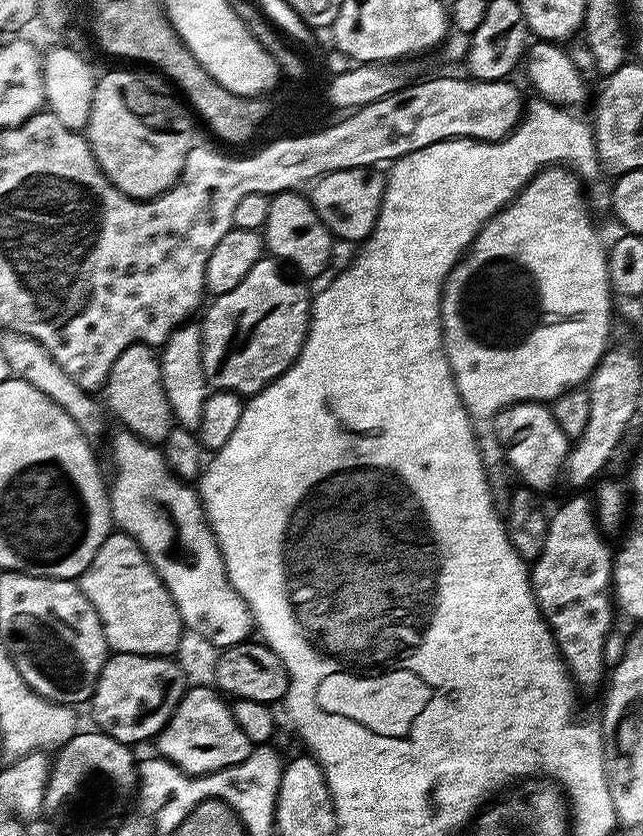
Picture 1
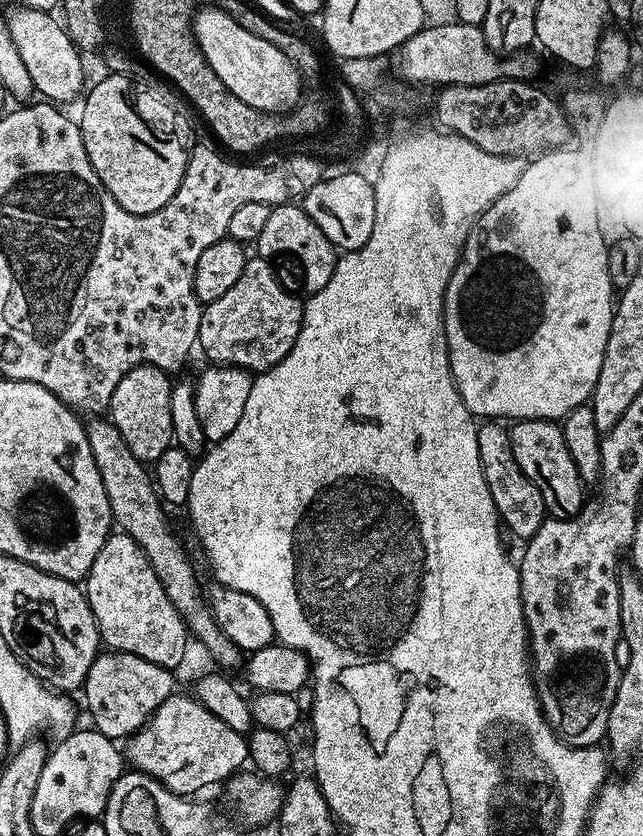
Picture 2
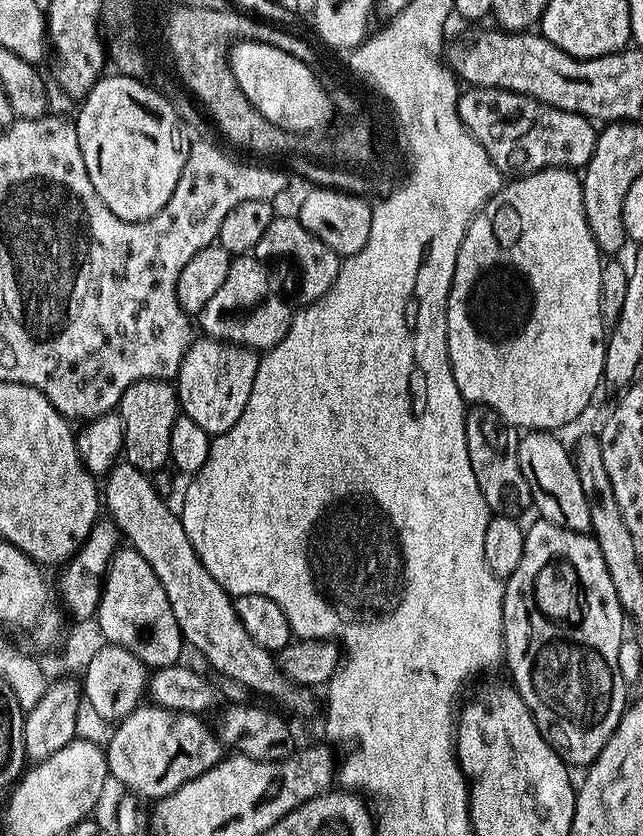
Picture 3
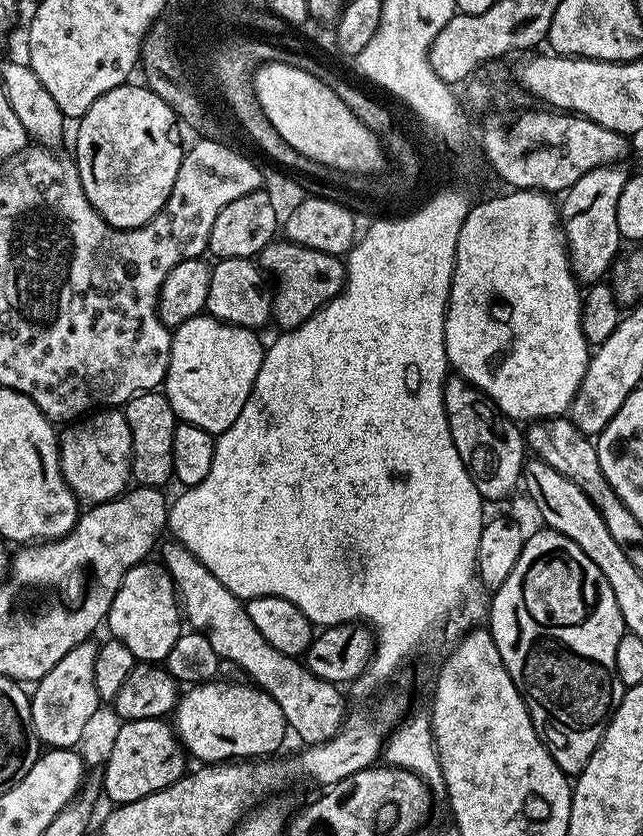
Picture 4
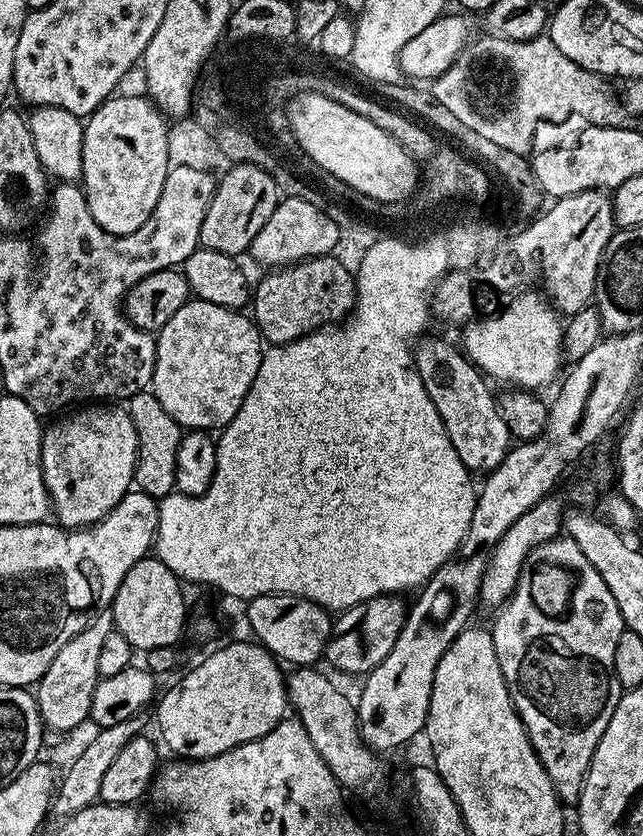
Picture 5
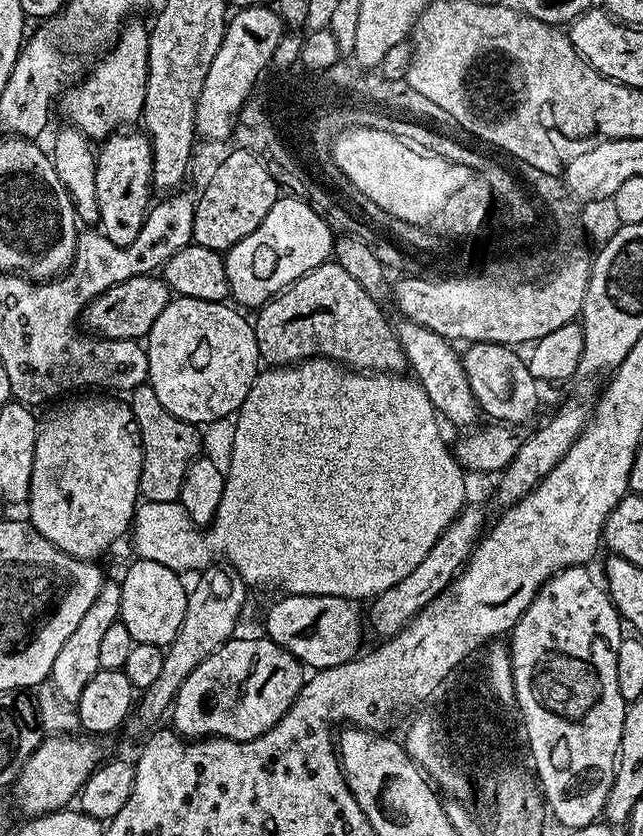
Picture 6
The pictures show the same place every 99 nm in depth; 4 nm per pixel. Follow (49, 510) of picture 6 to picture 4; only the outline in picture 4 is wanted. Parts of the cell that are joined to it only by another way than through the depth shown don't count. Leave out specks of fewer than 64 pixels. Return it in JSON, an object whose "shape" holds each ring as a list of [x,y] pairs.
{"shape":[[[100,410],[65,428],[68,429],[59,433],[58,443],[60,446],[60,472],[64,475],[68,489],[76,495],[77,501],[89,500],[87,503],[92,506],[116,499],[129,487],[132,470],[132,435],[123,411]]]}

